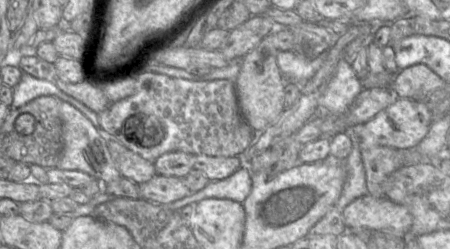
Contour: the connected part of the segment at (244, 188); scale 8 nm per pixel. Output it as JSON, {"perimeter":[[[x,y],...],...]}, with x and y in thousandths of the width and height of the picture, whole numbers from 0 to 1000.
{"perimeter":[[[558,643],[556,651],[540,651],[540,663],[513,707],[491,723],[467,727],[440,771],[382,815],[362,819],[362,827],[391,847],[418,819],[436,819],[456,795],[513,799],[540,815],[560,763],[562,691]]]}

